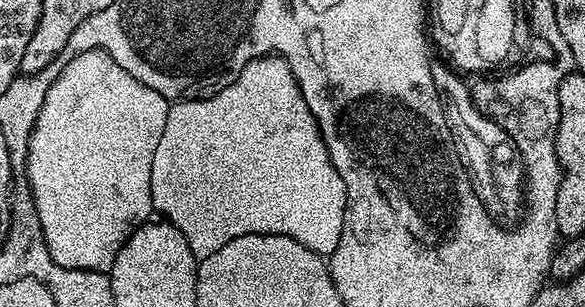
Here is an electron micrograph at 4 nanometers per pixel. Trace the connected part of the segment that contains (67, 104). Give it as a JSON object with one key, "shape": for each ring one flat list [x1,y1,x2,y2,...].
{"shape":[[82,49,65,65,65,70,53,81,49,90,44,90,43,100,33,123,32,132,27,142,25,155,25,177,29,181,29,189,33,192,33,205,37,208,37,221,41,224,39,236,47,247,49,257,56,261,75,261,75,265,101,265,101,261,110,261,120,248,122,242,129,236,131,230,144,218,145,212,150,212,149,203,149,160,153,157,153,148,160,139,165,120,167,119,170,102,166,101,159,91,139,83,133,73,128,73,115,59,111,59,102,49]]}

